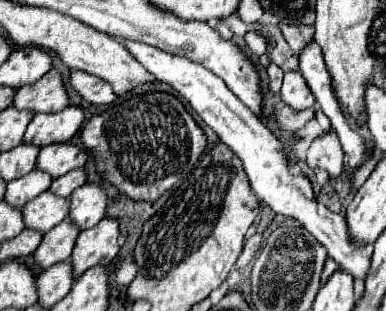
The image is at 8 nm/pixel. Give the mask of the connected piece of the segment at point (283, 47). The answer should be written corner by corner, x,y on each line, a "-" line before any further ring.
261,25
263,29
267,29
275,41
277,41
277,47
271,49
271,61
277,63
283,71
289,71
289,69
299,69
299,61
297,61
297,55
291,51
291,47
283,41
281,37
281,31
275,27
275,25

